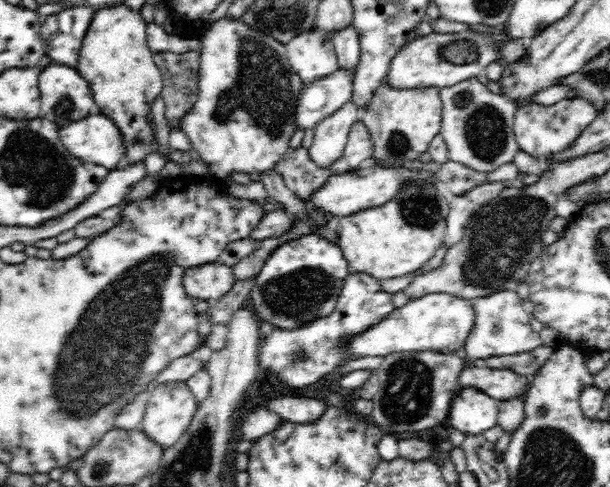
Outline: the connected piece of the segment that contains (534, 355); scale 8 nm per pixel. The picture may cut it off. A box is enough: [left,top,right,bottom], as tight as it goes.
[478,345,552,377]

